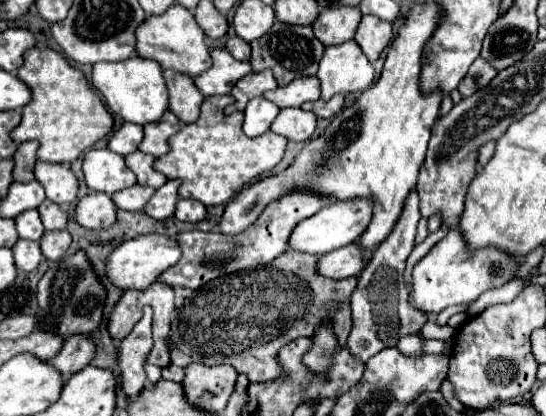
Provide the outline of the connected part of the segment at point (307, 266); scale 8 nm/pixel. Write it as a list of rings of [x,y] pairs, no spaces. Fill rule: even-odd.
[[[287,251],[265,267],[217,277],[193,291],[171,321],[171,345],[167,347],[171,363],[179,367],[187,367],[191,363],[229,363],[237,369],[237,373],[245,373],[249,383],[275,379],[281,373],[277,363],[279,349],[297,337],[311,337],[325,313],[327,301],[341,303],[341,309],[333,317],[333,327],[339,345],[345,347],[351,331],[349,297],[357,279],[325,279],[315,271],[317,259],[317,255]],[[239,325],[247,325],[245,333],[237,333]]]

